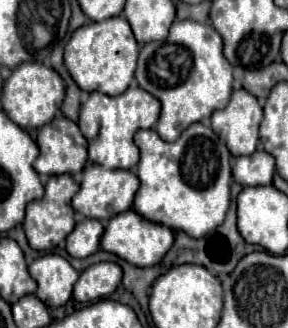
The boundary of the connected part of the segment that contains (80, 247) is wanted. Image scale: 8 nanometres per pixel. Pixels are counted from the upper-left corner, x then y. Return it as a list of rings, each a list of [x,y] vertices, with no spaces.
[[[83,218],[77,222],[73,232],[67,236],[67,252],[73,258],[87,258],[99,250],[103,236],[103,224],[93,218]]]

